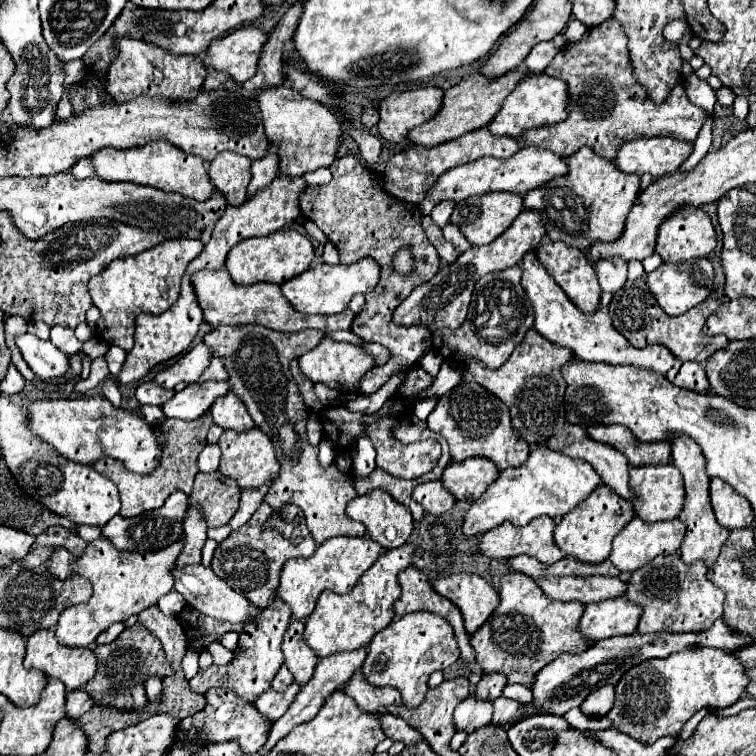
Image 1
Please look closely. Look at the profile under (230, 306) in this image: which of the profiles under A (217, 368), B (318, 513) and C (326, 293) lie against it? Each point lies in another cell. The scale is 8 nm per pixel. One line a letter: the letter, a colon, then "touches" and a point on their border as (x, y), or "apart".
A: apart
B: touches (272, 329)
C: touches (303, 311)

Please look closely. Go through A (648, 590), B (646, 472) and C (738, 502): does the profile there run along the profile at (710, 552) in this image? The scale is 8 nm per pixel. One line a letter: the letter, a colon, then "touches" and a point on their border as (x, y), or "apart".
A: touches (693, 563)
B: touches (683, 487)
C: touches (712, 509)

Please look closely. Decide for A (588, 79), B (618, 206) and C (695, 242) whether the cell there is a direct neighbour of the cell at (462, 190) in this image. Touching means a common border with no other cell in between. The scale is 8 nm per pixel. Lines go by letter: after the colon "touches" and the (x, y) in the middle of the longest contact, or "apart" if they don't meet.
A: touches (544, 149)
B: touches (550, 179)
C: apart

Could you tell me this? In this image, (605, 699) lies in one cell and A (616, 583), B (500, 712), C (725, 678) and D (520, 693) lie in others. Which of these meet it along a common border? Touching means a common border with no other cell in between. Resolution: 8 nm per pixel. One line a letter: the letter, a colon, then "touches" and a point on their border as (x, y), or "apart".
A: apart
B: touches (595, 690)
C: touches (613, 700)
D: apart

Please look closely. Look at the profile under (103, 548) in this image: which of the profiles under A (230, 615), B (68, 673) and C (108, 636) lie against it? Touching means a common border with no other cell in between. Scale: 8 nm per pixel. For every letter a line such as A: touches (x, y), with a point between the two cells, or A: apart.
A: touches (173, 577)
B: touches (67, 645)
C: touches (105, 629)

